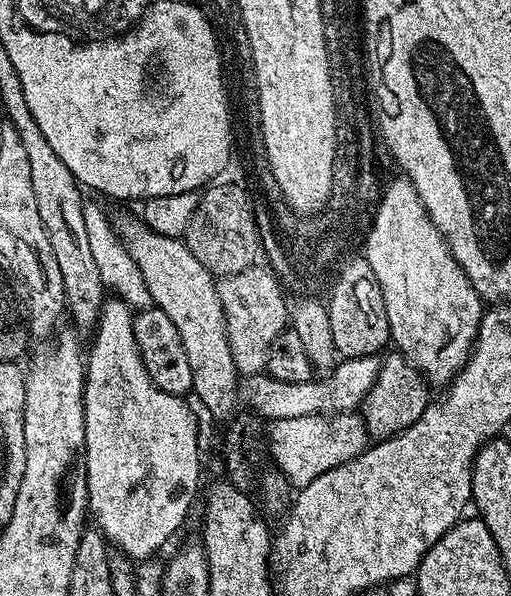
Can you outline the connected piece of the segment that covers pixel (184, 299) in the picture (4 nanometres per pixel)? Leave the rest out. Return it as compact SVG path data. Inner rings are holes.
M134 220L122 225L119 223L117 233L143 274L153 307L164 310L164 314L172 318L172 326L176 326L180 333L180 342L184 342L184 350L188 353L188 366L192 366L193 395L198 396L199 402L212 415L233 417L238 400L240 404L240 377L228 342L218 280L213 272L200 266L196 254L192 254L181 239L156 234L146 224Z

